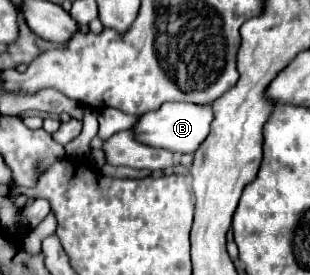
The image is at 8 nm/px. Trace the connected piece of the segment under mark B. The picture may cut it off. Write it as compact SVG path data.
M164 103L162 107L142 113L132 127L134 139L148 145L168 149L172 153L194 153L208 137L212 123L212 109L192 103Z

